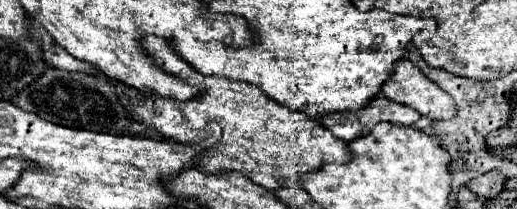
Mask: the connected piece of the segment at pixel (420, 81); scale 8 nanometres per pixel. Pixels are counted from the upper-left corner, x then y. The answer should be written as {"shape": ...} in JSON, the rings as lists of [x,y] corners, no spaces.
{"shape":[[[407,59],[397,63],[395,73],[383,87],[383,95],[391,101],[409,105],[433,121],[453,119],[457,115],[457,105],[453,99]]]}

